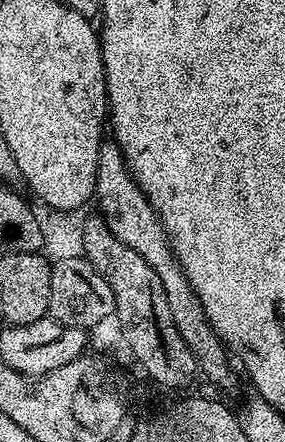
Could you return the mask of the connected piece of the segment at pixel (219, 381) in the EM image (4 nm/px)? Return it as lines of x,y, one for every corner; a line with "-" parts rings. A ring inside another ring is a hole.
105,140
101,143
99,152
99,168
97,169
97,189
95,191
95,203
99,209
100,217
105,219
107,228
127,248
135,248
151,268
155,268
155,276
159,276
159,284
163,284
163,292
167,292
167,304
171,307
171,320
175,320
175,328
179,328
179,336
191,348
191,352
197,361
197,369
209,382
229,390
237,382
237,374
233,371
234,363
227,353
221,338
207,320
207,312
203,312
203,304
199,304
199,296
195,296
195,290
191,288
191,282
183,272
179,260
169,243
169,233
163,228
159,216
151,208
145,193
139,188
139,184
133,179
132,172
125,162
123,152
116,142

